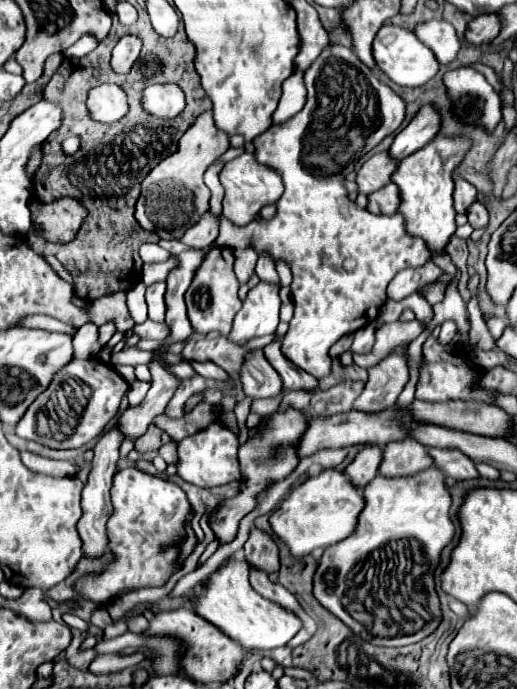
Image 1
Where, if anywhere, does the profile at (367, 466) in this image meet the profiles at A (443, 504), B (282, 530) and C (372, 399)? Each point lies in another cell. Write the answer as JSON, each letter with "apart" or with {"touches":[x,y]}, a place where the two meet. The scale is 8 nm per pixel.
{"A":{"touches":[369,482]},"B":{"touches":[350,481]},"C":"apart"}

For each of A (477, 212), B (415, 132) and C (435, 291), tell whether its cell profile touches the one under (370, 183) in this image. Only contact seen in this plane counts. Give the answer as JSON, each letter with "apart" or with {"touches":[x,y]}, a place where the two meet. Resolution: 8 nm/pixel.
{"A":"apart","B":{"touches":[392,157]},"C":"apart"}

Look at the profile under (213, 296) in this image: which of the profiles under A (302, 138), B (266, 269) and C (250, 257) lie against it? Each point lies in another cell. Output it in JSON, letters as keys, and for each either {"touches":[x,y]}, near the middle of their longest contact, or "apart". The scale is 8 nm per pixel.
{"A":{"touches":[224,246]},"B":"apart","C":{"touches":[233,267]}}

